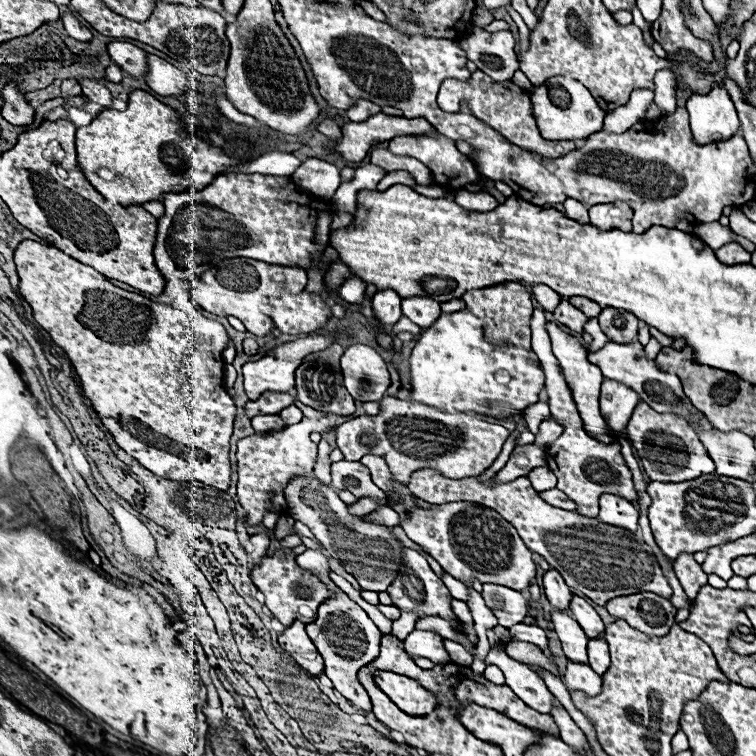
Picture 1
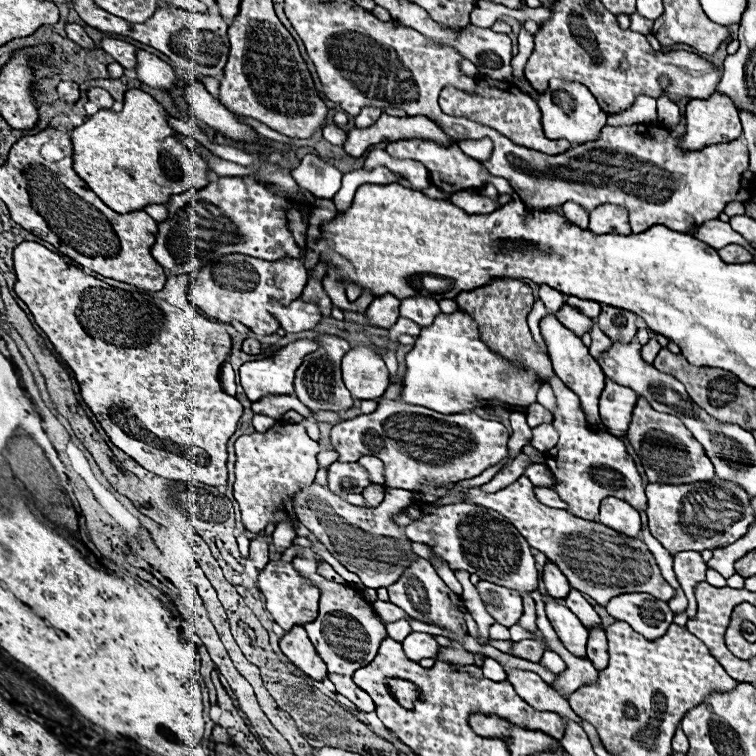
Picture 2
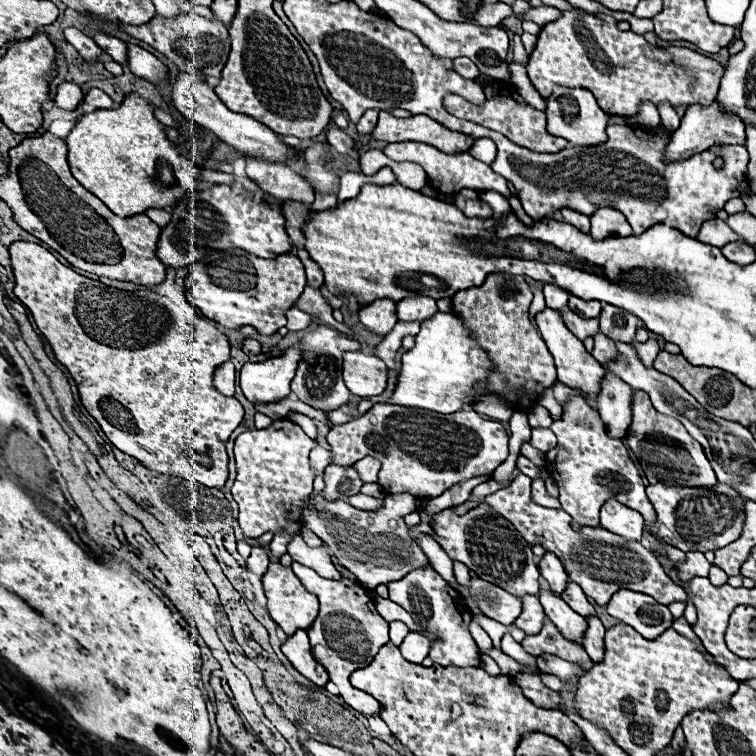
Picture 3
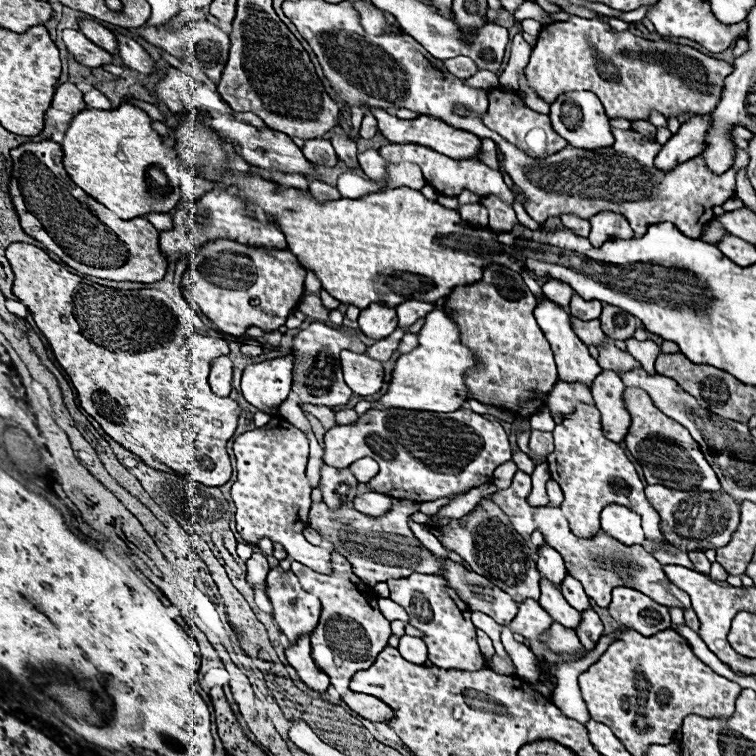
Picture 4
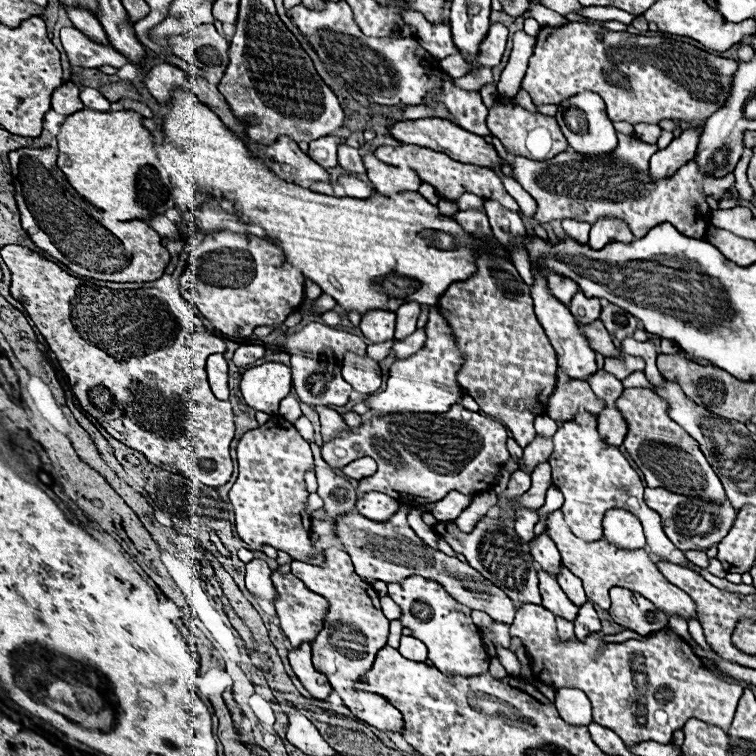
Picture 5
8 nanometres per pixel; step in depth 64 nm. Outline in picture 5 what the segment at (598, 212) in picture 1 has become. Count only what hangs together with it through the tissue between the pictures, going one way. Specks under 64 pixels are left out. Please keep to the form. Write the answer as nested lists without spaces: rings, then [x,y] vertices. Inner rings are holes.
[[[600,218],[600,220],[596,220],[592,224],[588,246],[592,250],[602,250],[606,244],[612,244],[612,242],[630,244],[632,240],[634,240],[634,236],[632,236],[632,232],[628,230],[628,226],[622,220]]]

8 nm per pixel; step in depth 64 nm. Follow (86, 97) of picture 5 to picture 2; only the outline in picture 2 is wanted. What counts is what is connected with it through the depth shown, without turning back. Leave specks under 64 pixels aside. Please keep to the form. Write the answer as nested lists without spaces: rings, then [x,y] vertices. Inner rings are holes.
[[[90,88],[88,90],[88,100],[98,104],[100,108],[112,108],[112,104],[114,104],[112,96],[104,88]]]

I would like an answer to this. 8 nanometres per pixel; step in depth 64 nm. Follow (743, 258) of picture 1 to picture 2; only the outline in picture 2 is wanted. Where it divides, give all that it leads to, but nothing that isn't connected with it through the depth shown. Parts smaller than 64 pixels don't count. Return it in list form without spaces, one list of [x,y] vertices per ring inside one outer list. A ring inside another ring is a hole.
[[[728,244],[728,246],[724,246],[724,248],[720,250],[720,258],[722,258],[724,262],[730,262],[730,264],[744,264],[744,262],[752,262],[752,260],[754,260],[754,256],[752,256],[746,248],[742,248],[742,246],[738,246],[738,244]]]

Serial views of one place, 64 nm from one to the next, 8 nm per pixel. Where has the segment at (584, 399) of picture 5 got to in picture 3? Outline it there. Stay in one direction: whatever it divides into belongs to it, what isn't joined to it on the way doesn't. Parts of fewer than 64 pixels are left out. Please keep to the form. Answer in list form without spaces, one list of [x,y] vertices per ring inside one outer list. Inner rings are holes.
[[[562,382],[554,384],[552,390],[554,390],[554,398],[556,398],[556,402],[558,402],[560,406],[564,406],[572,396],[582,396],[578,390],[572,390],[572,388],[568,388],[568,386],[562,384]]]

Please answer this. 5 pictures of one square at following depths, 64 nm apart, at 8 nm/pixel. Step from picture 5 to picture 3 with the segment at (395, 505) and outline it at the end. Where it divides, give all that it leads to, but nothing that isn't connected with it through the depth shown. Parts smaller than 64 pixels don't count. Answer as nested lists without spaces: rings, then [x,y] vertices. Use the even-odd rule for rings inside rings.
[[[356,494],[356,496],[350,496],[350,500],[348,500],[354,508],[360,508],[360,510],[366,510],[366,512],[370,512],[370,510],[378,510],[382,504],[384,504],[384,500],[382,498],[372,498],[372,496],[366,496],[366,494]]]

